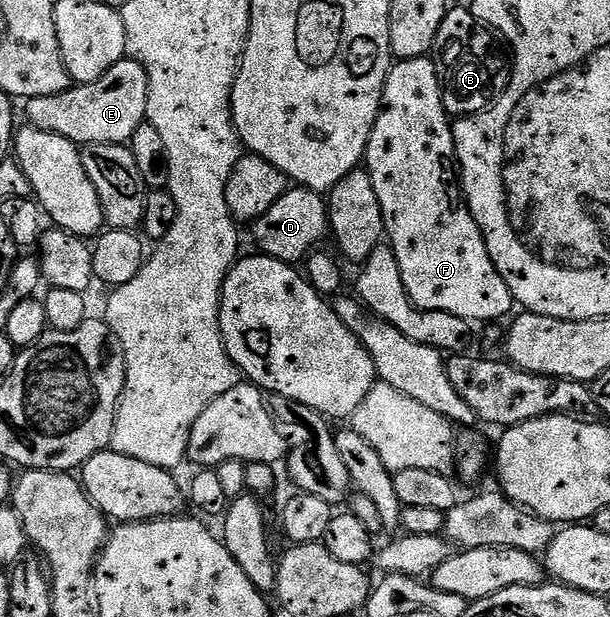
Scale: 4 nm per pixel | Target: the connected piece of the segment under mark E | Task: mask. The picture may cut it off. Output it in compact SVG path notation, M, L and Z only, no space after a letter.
M123 58L103 73L99 81L70 85L63 93L51 97L35 97L24 104L28 126L41 131L67 137L78 145L91 143L128 144L135 129L146 122L149 82L147 73L139 61Z

